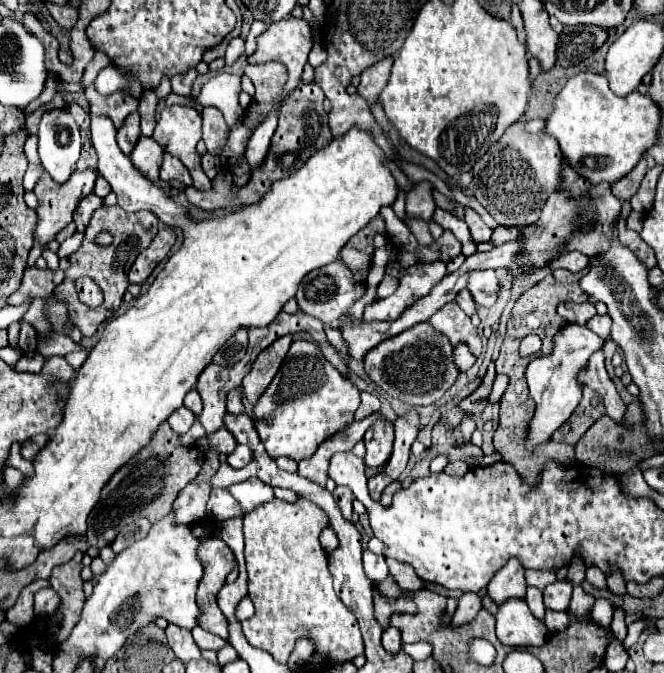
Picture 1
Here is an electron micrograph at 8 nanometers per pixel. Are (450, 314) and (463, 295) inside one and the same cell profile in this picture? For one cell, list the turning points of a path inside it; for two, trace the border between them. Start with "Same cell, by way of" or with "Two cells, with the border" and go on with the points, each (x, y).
Two cells, with the border (455, 301), (460, 305), (460, 308), (462, 308), (462, 310), (469, 317), (471, 317)

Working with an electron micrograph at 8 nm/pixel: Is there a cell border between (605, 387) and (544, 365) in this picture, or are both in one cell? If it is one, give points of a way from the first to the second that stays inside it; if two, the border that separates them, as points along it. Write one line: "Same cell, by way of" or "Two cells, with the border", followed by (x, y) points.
Two cells, with the border (583, 386), (577, 381), (577, 371), (583, 365), (586, 365), (592, 354), (601, 351)

